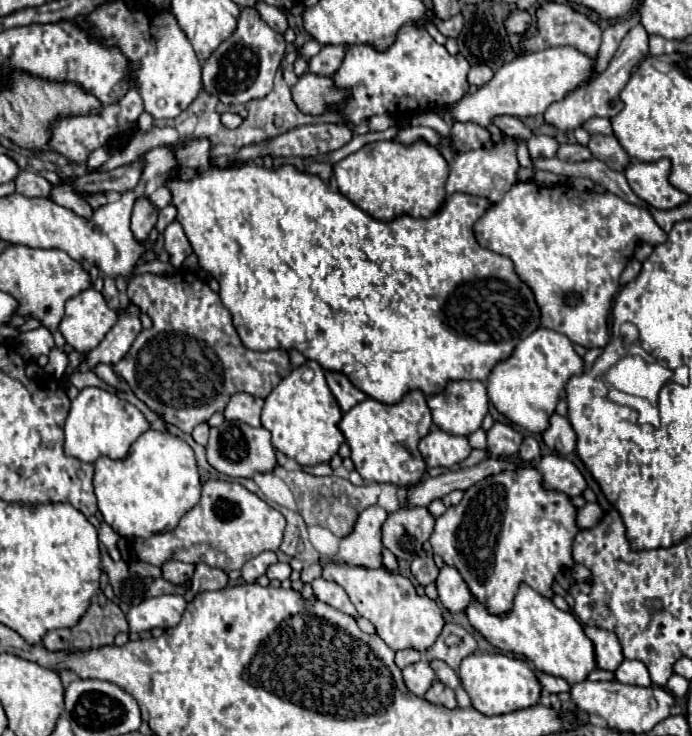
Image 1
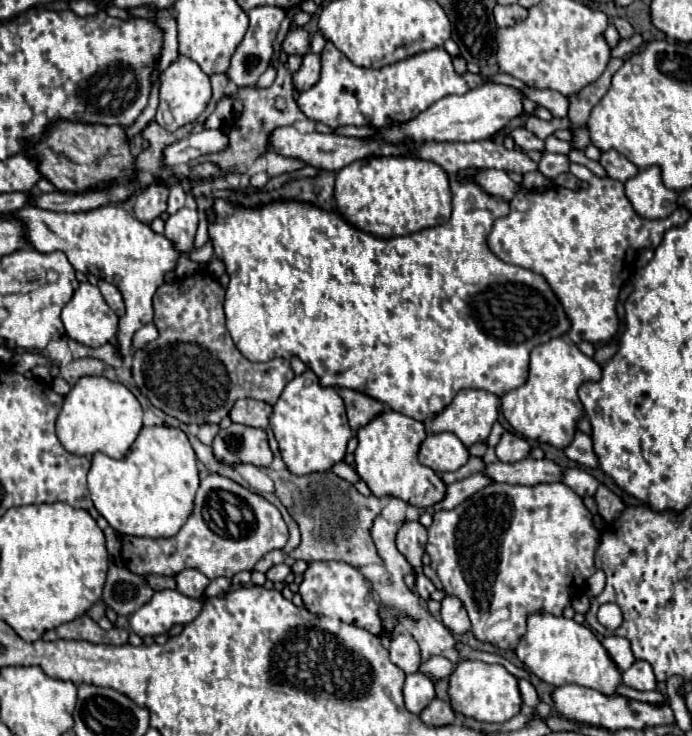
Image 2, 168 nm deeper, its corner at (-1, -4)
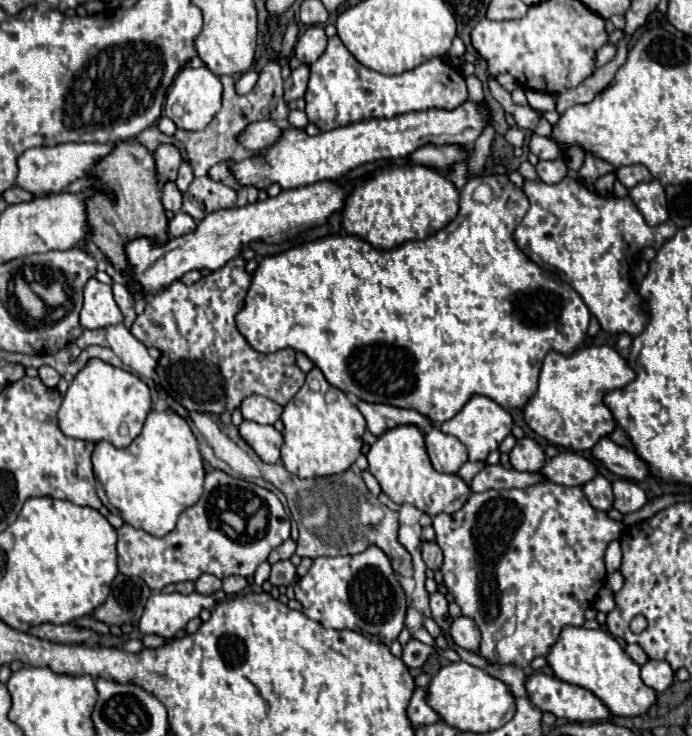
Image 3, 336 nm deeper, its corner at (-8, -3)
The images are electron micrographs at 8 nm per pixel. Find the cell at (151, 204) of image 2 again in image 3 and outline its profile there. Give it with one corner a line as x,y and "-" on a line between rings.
160,144
154,152
154,160
156,160
160,184
164,184
166,180
176,180
176,172
178,166
182,164
182,156
174,144

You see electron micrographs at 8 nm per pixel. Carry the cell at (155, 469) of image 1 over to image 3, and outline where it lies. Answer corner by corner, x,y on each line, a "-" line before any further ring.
150,410
140,436
126,448
114,448
100,440
92,454
96,494
102,504
120,514
134,528
142,528
152,536
166,536
176,526
180,512
196,504
204,486
204,464
198,442
188,422
176,412

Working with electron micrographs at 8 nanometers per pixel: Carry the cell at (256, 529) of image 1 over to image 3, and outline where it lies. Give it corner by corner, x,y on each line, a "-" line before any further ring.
212,470
210,474
206,474
204,494
194,506
186,508
180,514
178,524
170,534
156,538
130,524
124,524
118,530
118,568
126,576
142,578
150,590
162,590
168,584
186,582
186,580
196,582
200,574
206,574
206,572
218,578
226,578
232,574
246,578
246,576
252,576
258,564
266,562
268,554
288,538
290,538
290,520
286,516
282,502
274,492
254,482
228,476
222,470

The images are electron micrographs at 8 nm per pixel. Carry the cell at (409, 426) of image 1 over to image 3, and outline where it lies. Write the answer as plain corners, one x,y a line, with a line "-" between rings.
398,426
382,434
368,452
368,464
372,476
380,482
382,492
396,504
410,504
428,516
436,516
440,512
452,514
460,510
466,502
470,486
456,474
440,474
432,468
430,458
426,454
424,436
416,426

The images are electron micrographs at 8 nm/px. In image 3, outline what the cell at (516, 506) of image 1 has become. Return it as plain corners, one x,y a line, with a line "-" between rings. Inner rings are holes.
544,482
544,484
534,484
528,488
514,488
514,490
486,490
480,494
472,494
470,500
454,514
438,514
434,518
434,530
436,530
436,542
444,552
444,566
442,566
442,574
444,574
444,584
448,588
448,592
454,596
456,604
462,608
462,614
472,618
480,632
482,632
482,642
480,642
480,656
490,662
490,664
514,664
518,668
528,668
530,662
538,656
546,656
550,652
550,648
556,644
560,632
564,626
582,626
584,624
584,610
588,606
592,606
598,590
604,586
604,578
606,578
606,570
604,570
604,552
608,548
608,544
612,540
618,540
624,532
624,524
618,520
608,518
606,512
598,512
590,506
590,502
586,500
582,488
568,488
568,486
560,486
554,482
-
516,618
514,624
514,632
512,634
504,634
502,628
508,620

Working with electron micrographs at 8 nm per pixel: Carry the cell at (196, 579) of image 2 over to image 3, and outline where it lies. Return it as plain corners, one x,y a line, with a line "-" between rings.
204,574
204,576
200,576
200,580
196,580
196,592
198,594
210,596
210,594
214,594
218,590
222,590
222,580
212,576
212,574

